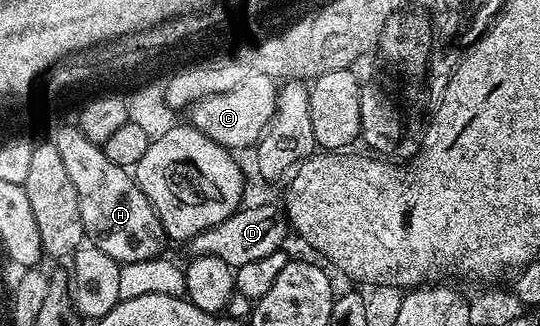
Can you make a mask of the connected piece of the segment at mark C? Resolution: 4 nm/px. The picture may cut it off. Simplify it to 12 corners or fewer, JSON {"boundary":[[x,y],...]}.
{"boundary":[[251,73],[189,110],[232,151],[258,146],[275,116],[276,78]]}

